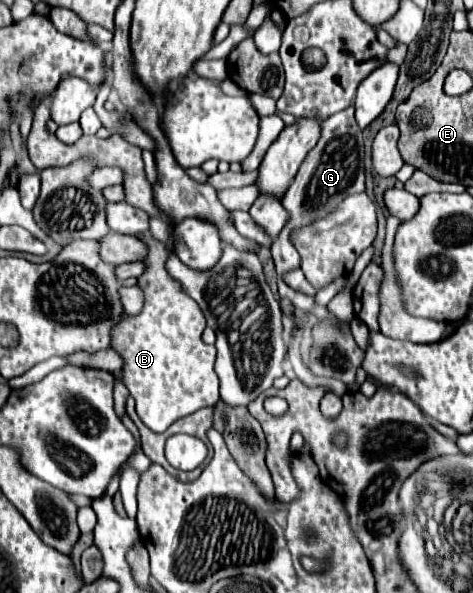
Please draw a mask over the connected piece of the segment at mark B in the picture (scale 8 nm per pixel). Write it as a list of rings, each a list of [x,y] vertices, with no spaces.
[[[154,238],[146,242],[150,248],[146,276],[138,278],[140,288],[146,292],[144,312],[122,320],[118,332],[114,332],[114,350],[124,358],[124,384],[136,400],[140,420],[150,430],[164,432],[178,418],[214,406],[220,400],[218,376],[214,372],[216,346],[202,342],[206,318],[200,306],[166,272],[166,246]]]

